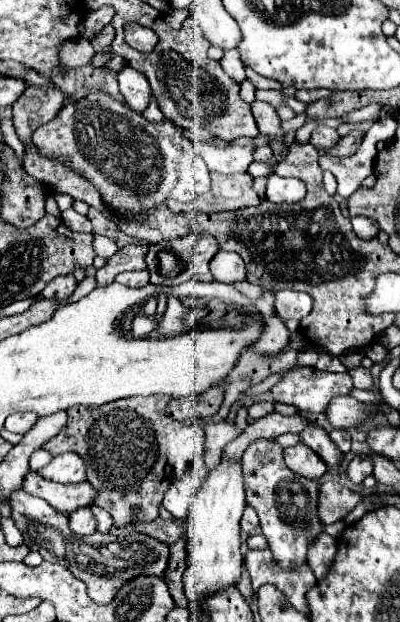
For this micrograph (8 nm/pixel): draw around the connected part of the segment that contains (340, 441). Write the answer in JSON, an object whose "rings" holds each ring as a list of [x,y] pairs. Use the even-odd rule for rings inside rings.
{"rings":[[[330,430],[328,436],[340,450],[350,450],[350,434],[348,434],[348,430]]]}

